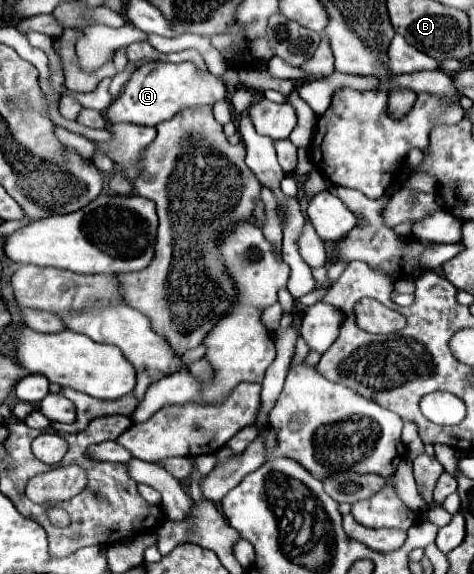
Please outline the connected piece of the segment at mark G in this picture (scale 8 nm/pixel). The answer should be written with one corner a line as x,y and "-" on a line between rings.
190,60
174,64
174,62
148,62
140,66
132,78
126,82
118,100
114,100
108,108
110,122
132,122
142,126
156,126
162,120
174,118
186,108
194,106
214,106
216,102
226,100
226,86
220,76
198,70
198,66

